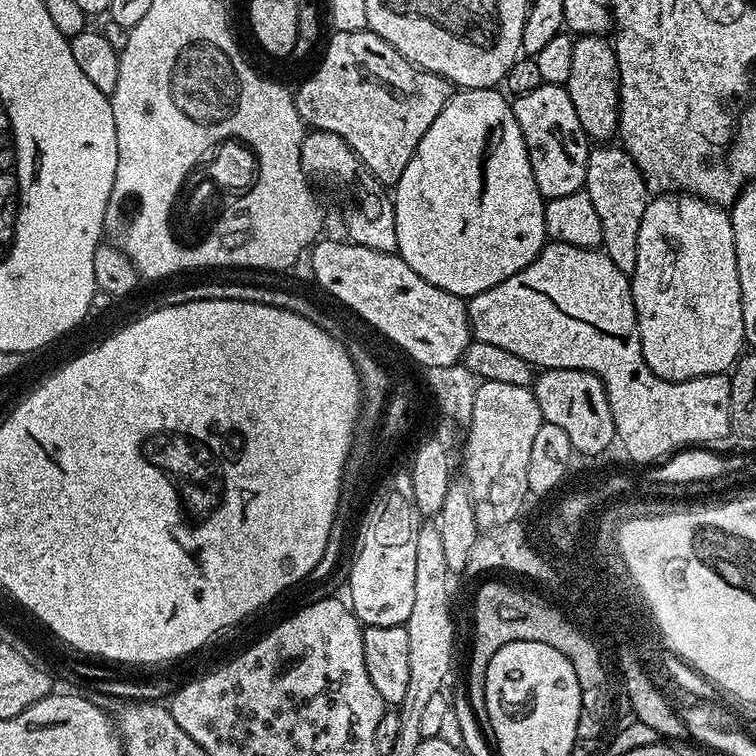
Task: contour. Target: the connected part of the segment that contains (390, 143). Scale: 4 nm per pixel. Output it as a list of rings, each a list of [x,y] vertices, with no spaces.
[[[370,30],[332,32],[330,38],[332,41],[325,46],[316,73],[300,89],[295,89],[294,99],[300,119],[309,129],[338,134],[338,138],[349,144],[365,169],[369,168],[382,183],[395,185],[402,170],[406,170],[418,142],[422,142],[422,134],[426,134],[430,122],[442,114],[442,106],[446,106],[451,98],[454,85],[444,76],[411,64],[394,50],[394,46],[390,46],[390,42]]]

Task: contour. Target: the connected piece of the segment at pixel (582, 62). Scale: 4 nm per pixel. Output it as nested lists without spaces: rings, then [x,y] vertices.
[[[584,34],[575,41],[566,85],[570,102],[578,110],[578,122],[582,122],[582,130],[592,142],[611,141],[608,139],[617,135],[620,122],[620,65],[615,47],[604,38],[600,34]]]

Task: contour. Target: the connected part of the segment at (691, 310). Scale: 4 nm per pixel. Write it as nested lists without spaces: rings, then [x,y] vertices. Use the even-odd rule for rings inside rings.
[[[660,194],[657,197],[657,200],[656,197],[649,199],[646,214],[642,214],[642,226],[638,226],[638,258],[634,262],[634,270],[630,273],[636,325],[642,342],[642,354],[646,358],[646,366],[650,366],[653,374],[662,377],[663,380],[692,381],[699,376],[719,376],[727,373],[735,365],[746,348],[743,328],[742,288],[739,286],[738,258],[735,257],[731,215],[721,205],[712,204],[709,200],[703,200],[697,196]]]

